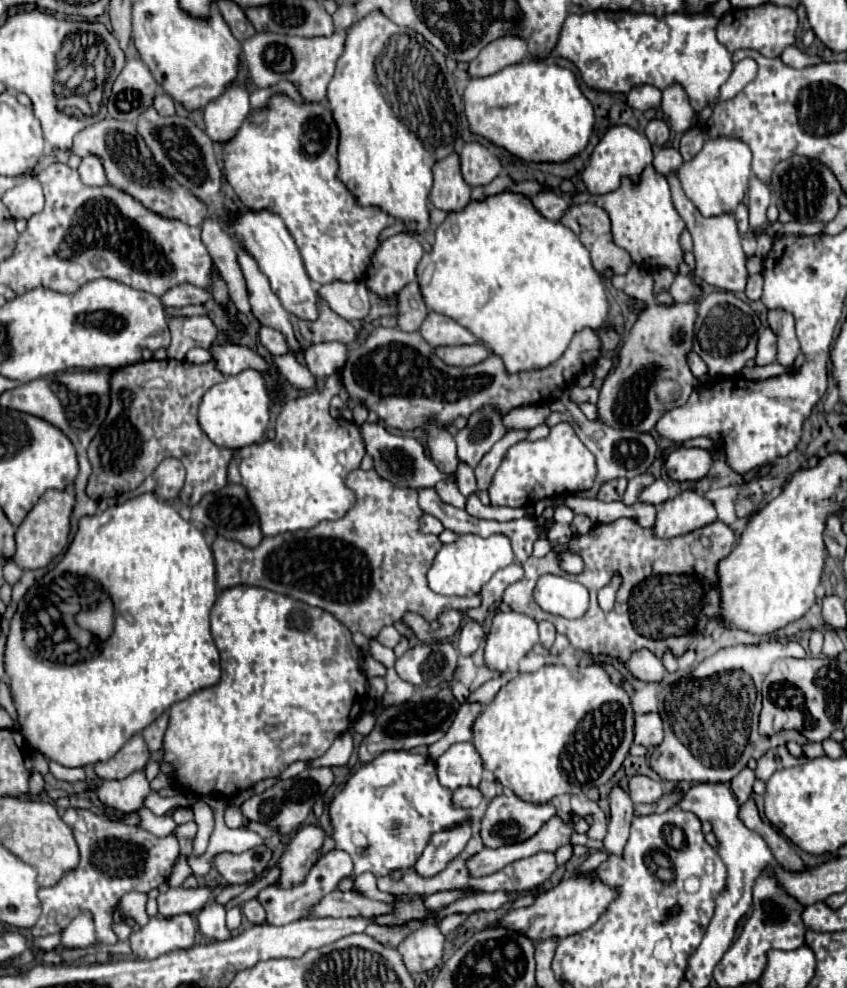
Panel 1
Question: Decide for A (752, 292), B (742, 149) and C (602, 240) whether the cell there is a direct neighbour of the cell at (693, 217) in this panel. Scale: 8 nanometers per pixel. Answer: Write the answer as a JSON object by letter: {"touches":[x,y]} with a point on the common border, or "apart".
{"A":{"touches":[746,284]},"B":{"touches":[694,204]},"C":"apart"}

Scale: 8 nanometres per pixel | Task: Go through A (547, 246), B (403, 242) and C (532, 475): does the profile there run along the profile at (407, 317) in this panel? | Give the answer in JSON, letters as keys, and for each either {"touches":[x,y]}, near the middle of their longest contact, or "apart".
{"A":{"touches":[421,295]},"B":{"touches":[406,283]},"C":"apart"}

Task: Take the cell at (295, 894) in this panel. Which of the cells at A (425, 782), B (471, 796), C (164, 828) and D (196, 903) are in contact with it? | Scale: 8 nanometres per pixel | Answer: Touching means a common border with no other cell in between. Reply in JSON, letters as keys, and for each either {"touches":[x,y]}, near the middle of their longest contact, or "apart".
{"A":{"touches":[350,858]},"B":"apart","C":"apart","D":"apart"}

